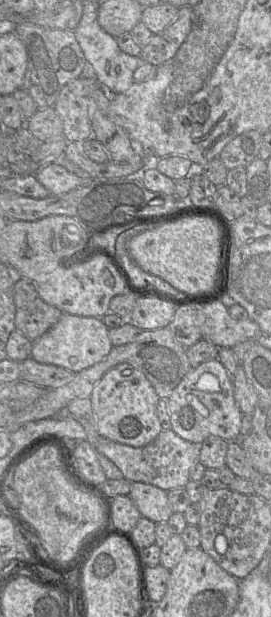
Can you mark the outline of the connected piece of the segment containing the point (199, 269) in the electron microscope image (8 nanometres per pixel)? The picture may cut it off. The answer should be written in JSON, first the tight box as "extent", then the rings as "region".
{"extent":[129,217,220,294],"region":[[[184,217],[136,235],[130,241],[129,253],[142,269],[162,278],[175,289],[185,294],[206,292],[213,288],[215,281],[220,234],[220,226],[210,217]]]}

